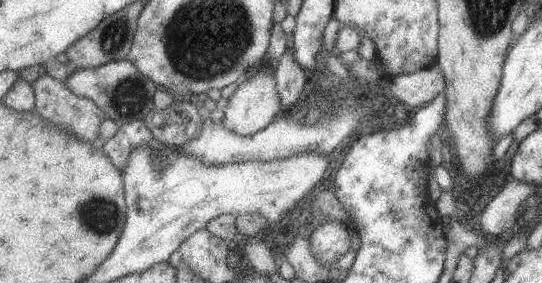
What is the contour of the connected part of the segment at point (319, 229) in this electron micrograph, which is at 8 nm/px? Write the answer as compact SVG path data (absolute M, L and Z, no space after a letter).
M340 221L315 225L311 237L314 254L329 266L336 264L352 250L354 232Z

